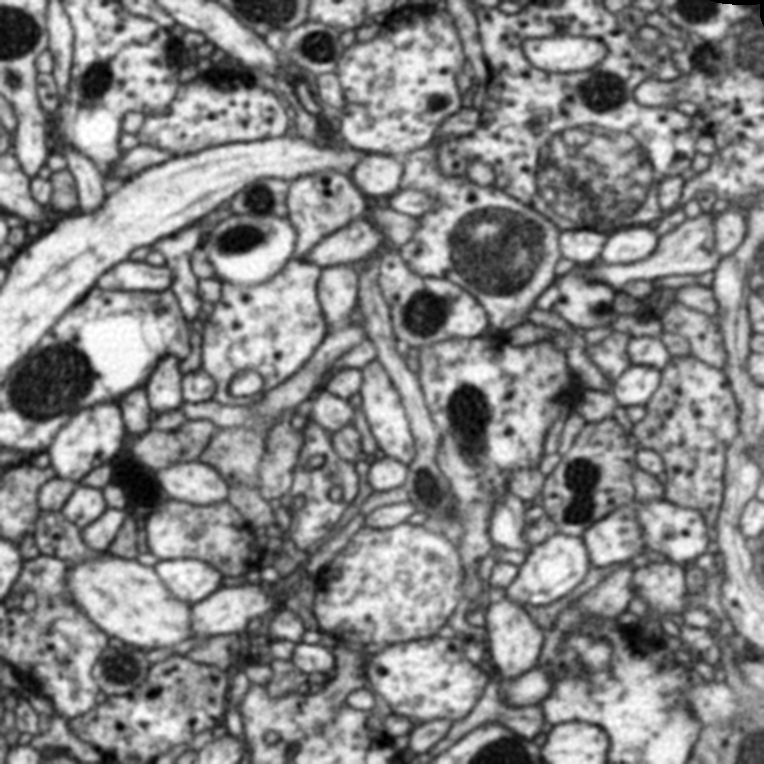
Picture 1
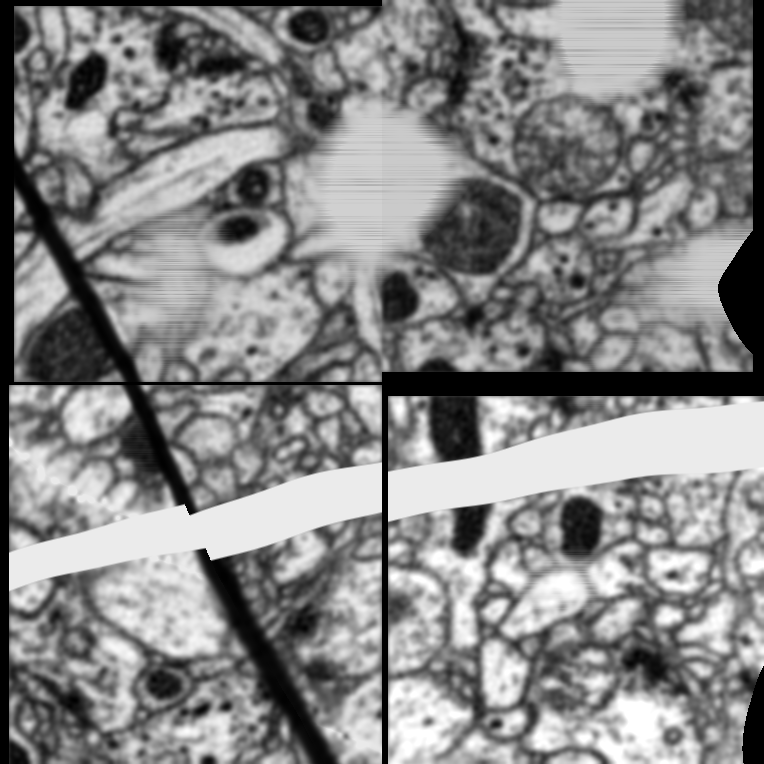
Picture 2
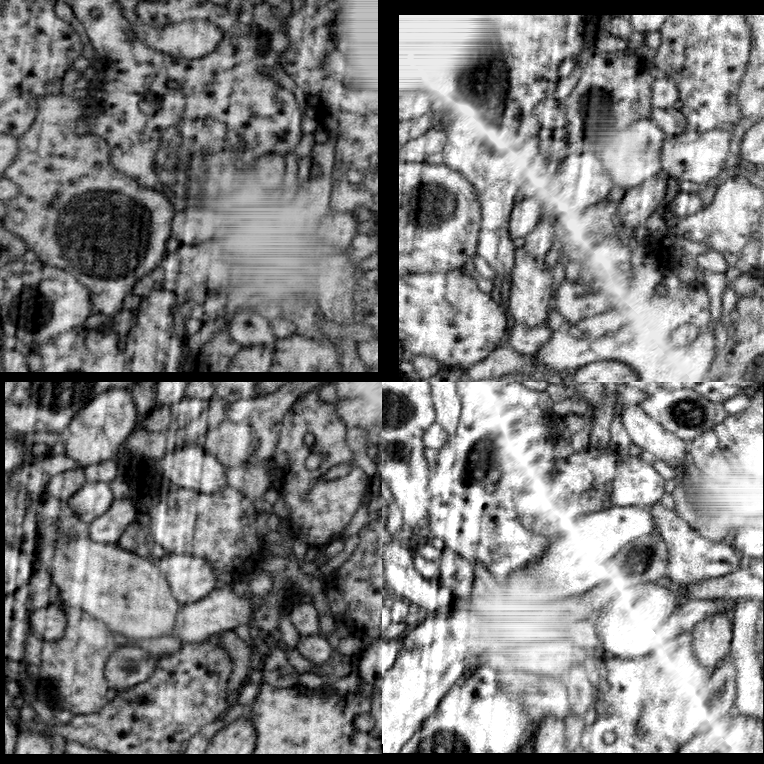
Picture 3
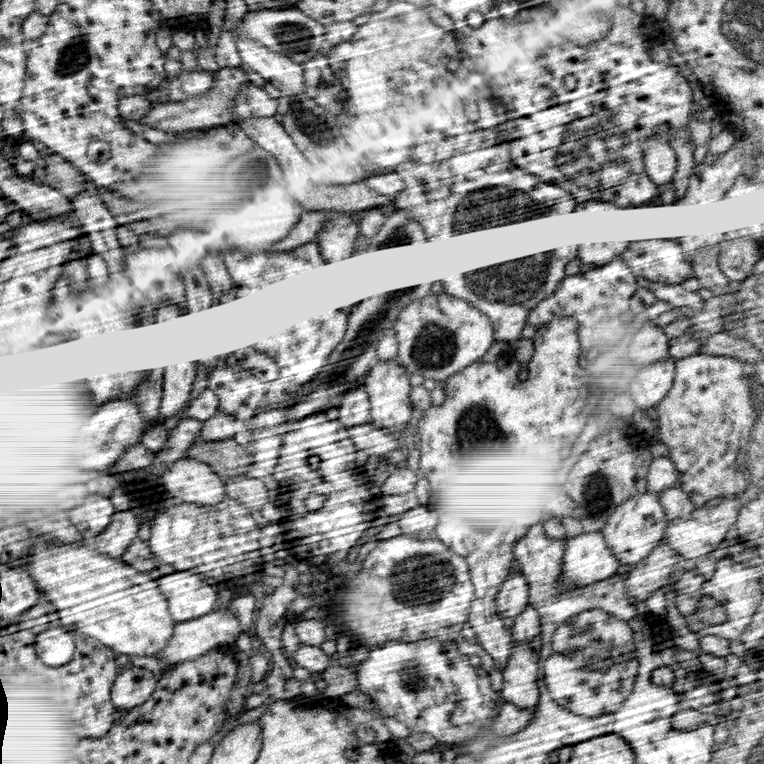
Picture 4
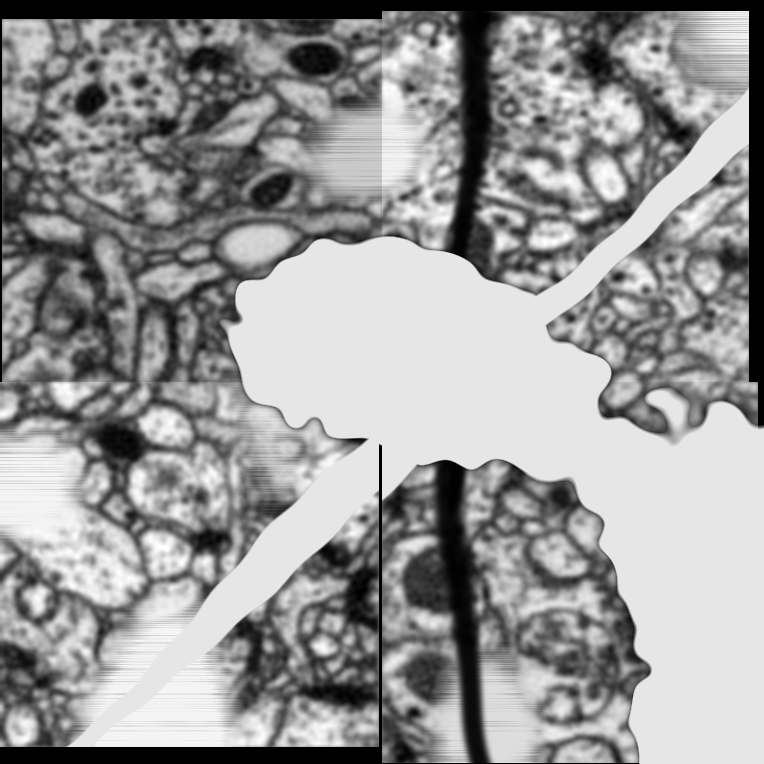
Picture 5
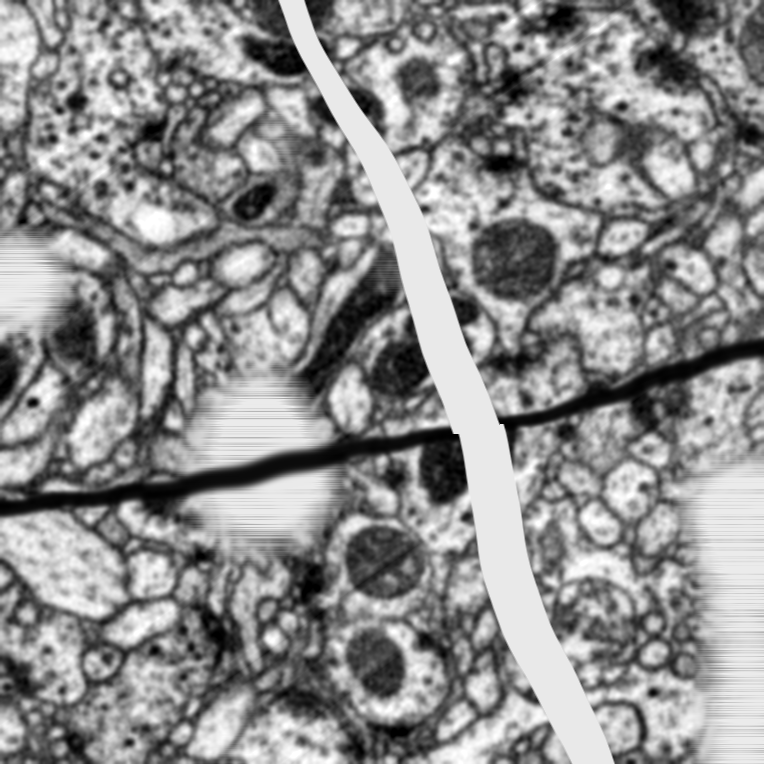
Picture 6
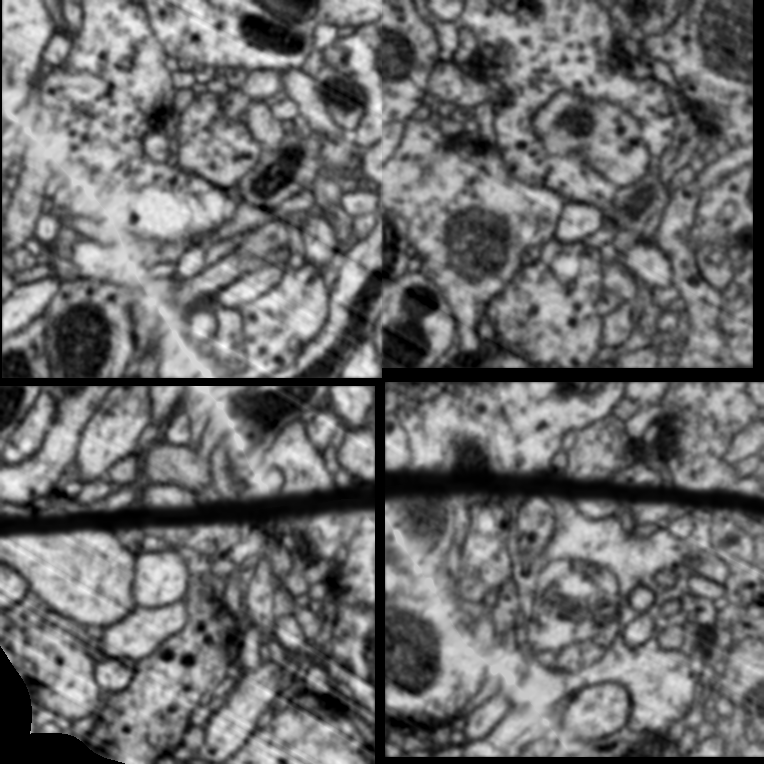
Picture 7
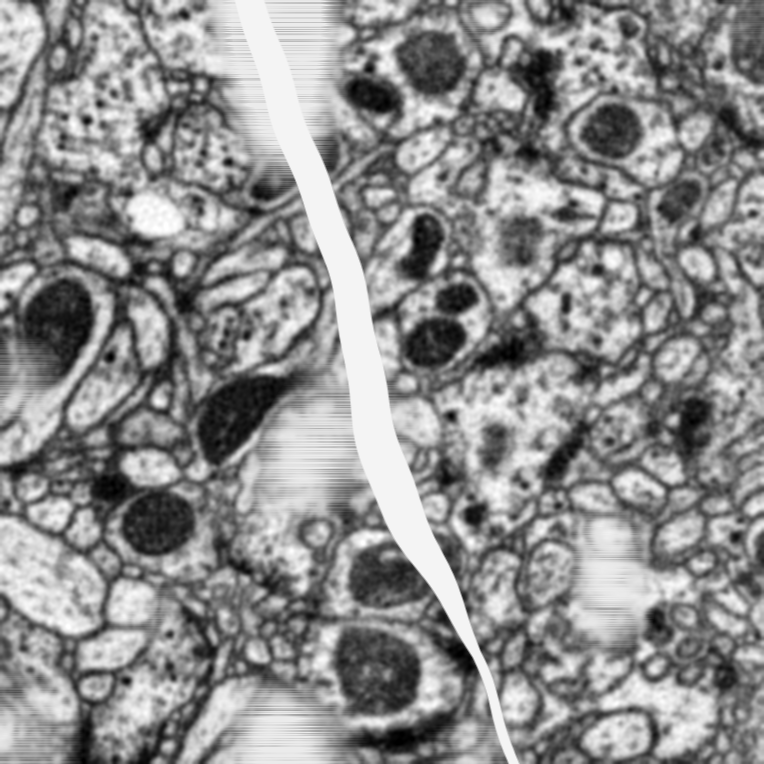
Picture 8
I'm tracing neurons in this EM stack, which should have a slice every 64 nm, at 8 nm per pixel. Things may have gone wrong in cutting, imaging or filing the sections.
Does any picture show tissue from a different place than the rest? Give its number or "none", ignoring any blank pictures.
none

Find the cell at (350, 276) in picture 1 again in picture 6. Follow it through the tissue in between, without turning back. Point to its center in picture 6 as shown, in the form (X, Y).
(305, 272)

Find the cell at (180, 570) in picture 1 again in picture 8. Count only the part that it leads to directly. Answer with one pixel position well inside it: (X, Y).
(130, 602)

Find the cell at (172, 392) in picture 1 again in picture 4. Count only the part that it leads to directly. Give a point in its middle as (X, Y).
(179, 373)

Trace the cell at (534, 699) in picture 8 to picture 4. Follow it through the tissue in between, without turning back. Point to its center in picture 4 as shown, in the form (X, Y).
(520, 688)

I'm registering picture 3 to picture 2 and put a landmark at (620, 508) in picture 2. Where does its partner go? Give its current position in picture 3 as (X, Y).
(633, 92)

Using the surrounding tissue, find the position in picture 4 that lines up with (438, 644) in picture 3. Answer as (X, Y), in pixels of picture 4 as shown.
(38, 246)

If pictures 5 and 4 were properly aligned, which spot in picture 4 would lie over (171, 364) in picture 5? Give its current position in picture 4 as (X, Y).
(194, 387)

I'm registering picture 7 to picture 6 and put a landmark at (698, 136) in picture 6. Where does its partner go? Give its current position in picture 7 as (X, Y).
(653, 126)

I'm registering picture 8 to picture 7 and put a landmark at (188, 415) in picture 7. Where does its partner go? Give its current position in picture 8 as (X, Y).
(171, 383)

